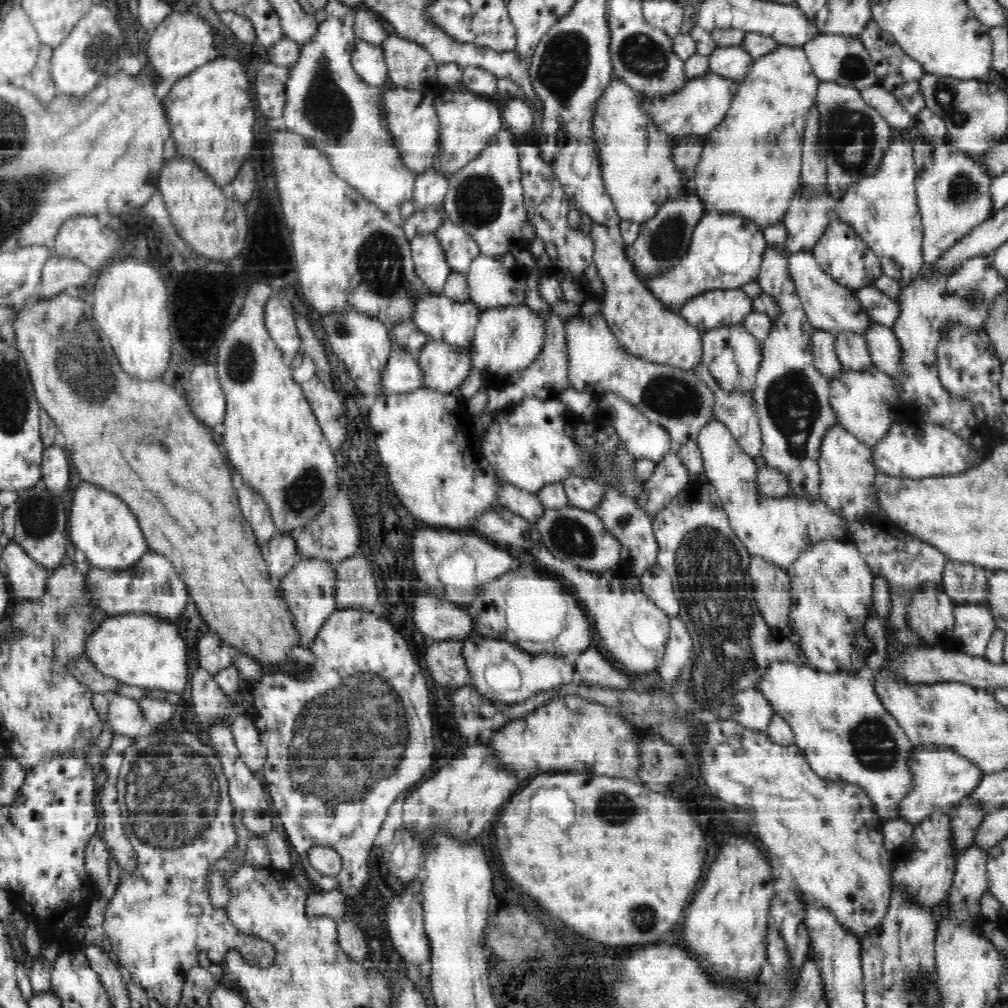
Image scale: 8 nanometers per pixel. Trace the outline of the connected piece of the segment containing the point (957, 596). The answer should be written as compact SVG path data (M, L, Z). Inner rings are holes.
M947 562L941 584L956 605L966 603L986 605L988 573L989 570L977 566Z

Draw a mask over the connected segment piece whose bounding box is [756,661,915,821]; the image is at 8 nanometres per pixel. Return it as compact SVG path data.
M772 662L768 666L768 670L761 675L760 682L757 683L756 689L760 693L764 694L764 698L768 701L768 704L772 705L775 714L780 715L791 727L795 734L795 745L802 750L804 758L808 761L811 769L819 774L822 778L826 778L828 781L839 782L845 781L857 786L862 787L862 790L872 799L873 805L876 806L876 812L880 815L884 821L894 820L899 818L897 807L900 806L900 802L906 798L906 794L912 790L913 778L912 773L908 770L908 758L914 750L914 745L910 741L910 737L904 732L904 729L900 728L898 721L884 708L884 705L880 702L878 695L875 691L875 676L877 670L872 670L866 666L854 673L827 673L815 669L812 666L798 666L793 662Z

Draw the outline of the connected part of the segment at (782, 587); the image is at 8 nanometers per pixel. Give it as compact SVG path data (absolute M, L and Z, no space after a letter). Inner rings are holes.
M752 557L747 580L754 591L760 616L774 629L786 630L792 601L792 581L787 570L777 569L764 558Z

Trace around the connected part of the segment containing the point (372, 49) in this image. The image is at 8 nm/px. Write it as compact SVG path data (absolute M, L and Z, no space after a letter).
M356 40L352 50L353 69L369 86L381 87L388 80L387 64L381 46Z

